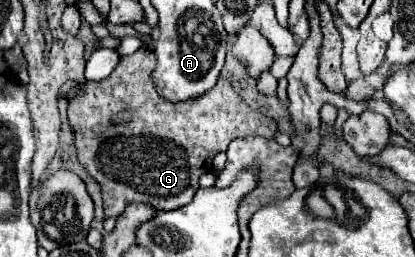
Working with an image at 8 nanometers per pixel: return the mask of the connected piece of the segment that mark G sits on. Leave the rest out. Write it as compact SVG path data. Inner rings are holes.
M138 50L132 56L120 58L120 64L106 80L82 84L84 94L76 96L68 104L68 120L74 132L74 148L78 154L78 162L102 188L104 218L118 218L124 212L124 206L132 202L144 202L154 206L156 210L182 208L194 198L198 190L198 178L204 172L212 170L214 156L218 152L224 152L234 138L260 134L260 120L262 120L262 136L274 138L276 122L248 108L232 90L232 86L224 82L224 78L220 78L212 90L208 90L204 96L196 100L168 102L152 86L154 68L156 68L156 54L152 50ZM124 110L132 112L134 116L132 122L122 126L110 126L110 116Z

